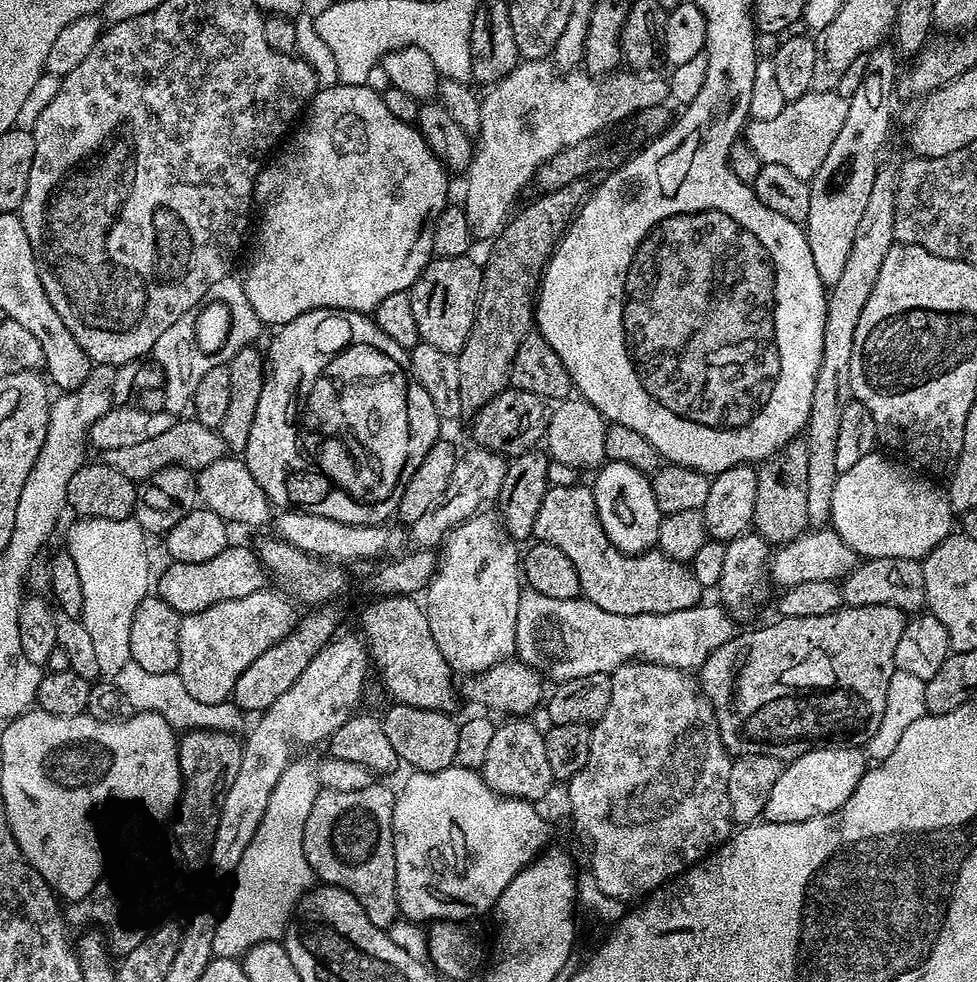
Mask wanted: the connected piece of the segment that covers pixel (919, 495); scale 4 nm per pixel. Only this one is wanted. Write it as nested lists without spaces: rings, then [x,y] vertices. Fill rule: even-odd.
[[[874,450],[836,479],[830,526],[859,557],[920,560],[953,531],[954,513],[947,495],[908,468]]]

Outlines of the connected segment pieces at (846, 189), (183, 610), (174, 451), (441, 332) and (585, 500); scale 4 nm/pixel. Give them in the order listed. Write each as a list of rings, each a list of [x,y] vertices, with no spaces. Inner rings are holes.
[[[891,43],[879,44],[867,53],[865,72],[862,84],[848,101],[846,122],[842,122],[842,130],[838,130],[838,138],[834,138],[834,146],[830,146],[830,154],[826,154],[826,162],[816,171],[810,181],[810,210],[806,221],[806,235],[810,254],[814,254],[814,266],[825,286],[838,282],[842,270],[846,267],[846,257],[850,255],[850,246],[854,246],[854,233],[858,231],[858,222],[866,210],[866,201],[870,199],[870,186],[874,186],[876,169],[881,163],[880,151],[888,140],[888,131],[892,128],[892,95],[898,92],[898,72],[896,76],[896,56],[898,52]]]
[[[229,544],[226,550],[207,562],[171,561],[169,567],[158,580],[157,595],[181,615],[197,613],[198,610],[209,609],[218,602],[237,600],[245,596],[263,591],[268,583],[268,575],[264,564],[257,557],[251,545]]]
[[[180,418],[163,434],[157,434],[147,442],[137,442],[135,446],[118,446],[118,450],[103,453],[102,460],[118,470],[118,474],[126,474],[126,478],[133,482],[143,482],[171,464],[183,464],[186,468],[199,470],[210,466],[210,462],[218,462],[225,454],[224,439],[217,429],[208,428],[194,418]]]
[[[441,256],[429,260],[423,274],[412,283],[410,289],[410,303],[423,343],[446,350],[446,354],[451,356],[460,353],[462,346],[466,346],[470,326],[474,322],[483,277],[481,265],[475,264],[468,256]]]
[[[587,483],[549,487],[546,498],[542,498],[538,518],[534,521],[532,536],[539,543],[558,546],[558,550],[562,550],[562,554],[574,562],[574,570],[578,570],[583,599],[594,602],[594,606],[602,606],[602,610],[610,610],[610,614],[674,614],[674,610],[686,610],[701,603],[700,583],[685,561],[670,558],[659,550],[633,554],[614,547],[610,538],[606,538],[606,530],[602,530],[602,522],[595,508],[595,494]]]

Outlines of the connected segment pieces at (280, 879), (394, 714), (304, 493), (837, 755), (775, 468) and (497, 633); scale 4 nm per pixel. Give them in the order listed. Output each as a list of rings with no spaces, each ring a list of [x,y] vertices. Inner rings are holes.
[[[308,760],[302,761],[301,764],[293,762],[286,770],[282,770],[282,778],[278,778],[278,786],[274,786],[274,794],[270,794],[270,802],[266,802],[266,814],[262,814],[262,822],[250,846],[246,846],[246,852],[242,854],[242,862],[236,867],[226,907],[214,930],[213,957],[234,960],[243,957],[244,953],[249,952],[256,944],[267,940],[280,940],[283,937],[284,929],[288,927],[288,921],[292,919],[296,905],[314,884],[312,868],[306,862],[304,853],[304,831],[306,818],[310,818],[314,798],[320,791],[322,789],[315,763],[311,764]]]
[[[393,703],[391,707],[392,709],[386,714],[383,713],[382,716],[386,739],[390,741],[390,746],[394,746],[394,754],[398,754],[400,761],[405,765],[409,764],[409,769],[417,772],[441,772],[456,764],[460,724],[452,721],[453,717],[449,713],[438,710],[422,710],[418,706],[406,706],[398,703]]]
[[[315,308],[312,312],[303,312],[298,318],[279,325],[275,329],[276,337],[266,347],[266,371],[262,395],[258,398],[258,411],[254,414],[254,427],[250,430],[250,442],[246,442],[246,450],[242,454],[244,465],[254,474],[254,482],[262,486],[268,500],[280,510],[291,506],[310,514],[322,514],[322,518],[335,518],[337,522],[347,524],[383,524],[396,511],[402,498],[402,490],[406,490],[406,482],[410,482],[410,474],[422,466],[422,458],[434,442],[441,439],[442,421],[438,410],[434,410],[434,402],[430,402],[430,394],[422,390],[422,386],[414,378],[410,366],[409,349],[398,346],[391,338],[386,338],[382,330],[378,330],[375,319],[362,312],[346,312],[334,308]]]
[[[817,746],[797,760],[787,761],[778,782],[774,782],[774,790],[766,798],[763,819],[769,824],[806,822],[806,818],[818,818],[841,808],[866,771],[865,753],[856,746],[844,747],[848,746]]]
[[[803,439],[791,440],[785,448],[774,453],[759,465],[758,494],[754,498],[752,528],[769,545],[788,544],[809,527],[806,514],[806,478],[810,466],[808,445]]]
[[[481,510],[449,532],[438,552],[436,573],[428,581],[426,611],[434,642],[453,673],[484,672],[503,660],[513,659],[516,650],[516,619],[522,591],[522,560],[516,556],[517,541],[504,529],[495,511]]]

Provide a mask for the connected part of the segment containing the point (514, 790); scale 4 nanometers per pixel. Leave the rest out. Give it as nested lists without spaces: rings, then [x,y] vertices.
[[[512,718],[509,724],[501,723],[497,727],[486,753],[486,762],[482,762],[478,771],[484,777],[486,786],[490,786],[490,790],[498,795],[540,802],[554,787],[554,781],[550,774],[550,762],[546,762],[544,732],[536,729],[528,720],[531,719]]]

